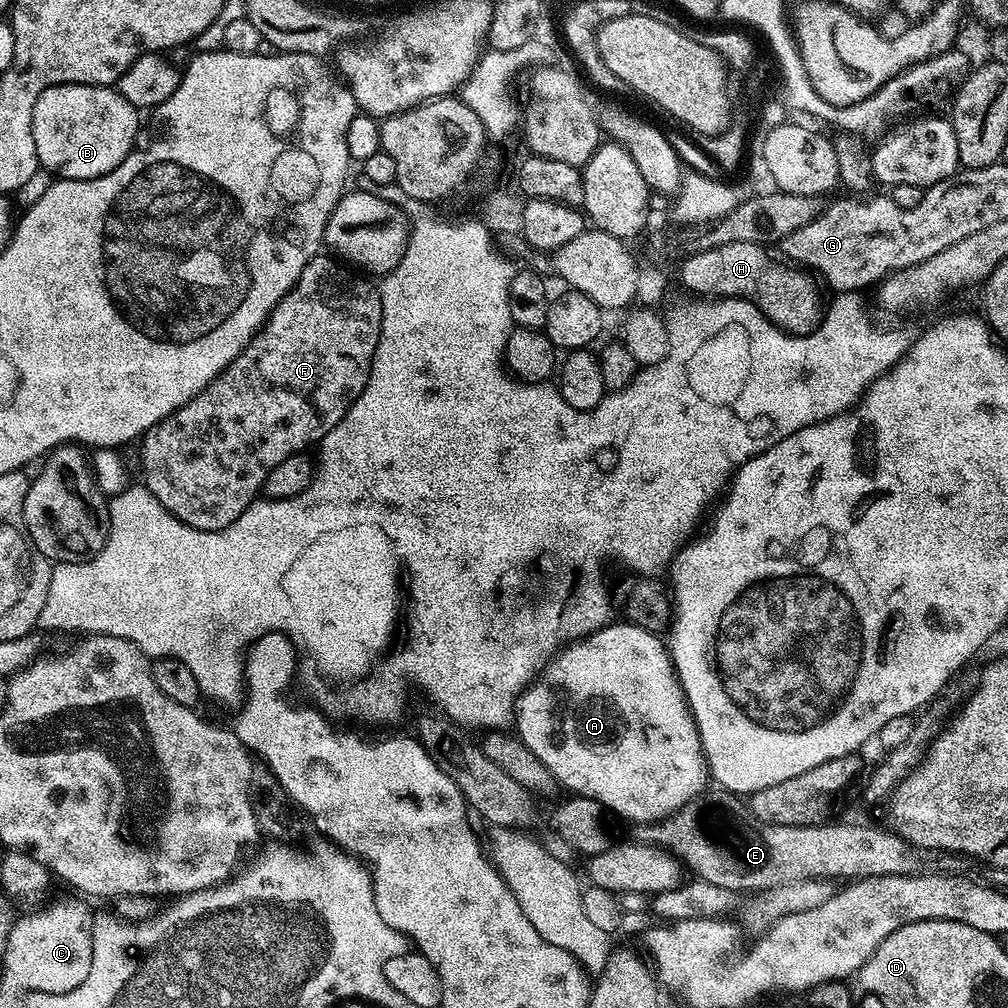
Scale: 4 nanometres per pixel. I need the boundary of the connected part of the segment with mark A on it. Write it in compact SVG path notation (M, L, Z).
M613 622L602 630L593 632L591 636L582 636L565 643L559 653L551 657L540 669L536 679L520 693L514 713L514 732L518 739L539 758L542 766L546 766L546 770L557 785L560 783L562 787L569 788L567 790L569 793L597 800L609 813L617 812L628 820L637 820L637 825L643 826L671 816L679 808L691 802L695 796L700 795L705 791L707 784L704 783L709 783L710 773L708 763L704 761L702 742L692 711L688 708L688 699L684 697L680 679L676 677L676 668L672 664L665 641L657 633L647 632L642 626L631 622L623 623Z

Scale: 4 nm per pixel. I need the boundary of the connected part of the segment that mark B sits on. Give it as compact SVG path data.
M56 84L39 95L34 106L32 133L40 165L51 175L65 180L89 180L102 177L114 170L135 148L136 136L140 129L139 109L122 98L115 87L95 84Z

